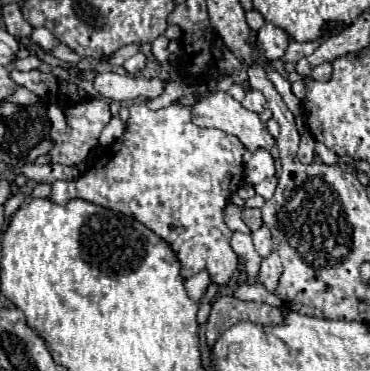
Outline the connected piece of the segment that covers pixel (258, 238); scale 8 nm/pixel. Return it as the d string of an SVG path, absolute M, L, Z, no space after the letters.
M265 224L259 230L251 232L251 236L253 236L253 244L255 244L255 250L259 256L265 256L271 252L271 232Z

